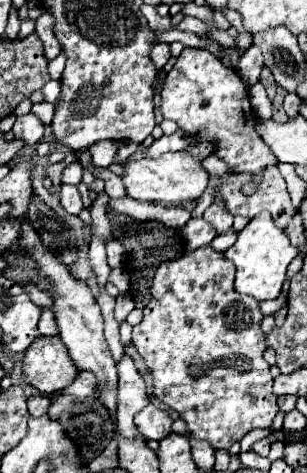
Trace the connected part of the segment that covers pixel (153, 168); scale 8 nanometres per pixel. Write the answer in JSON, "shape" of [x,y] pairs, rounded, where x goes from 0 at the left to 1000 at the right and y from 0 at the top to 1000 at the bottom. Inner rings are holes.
{"shape":[[[577,319],[577,323],[531,323],[511,336],[453,336],[453,340],[420,340],[407,345],[407,366],[401,366],[401,387],[414,395],[414,412],[453,425],[492,425],[492,429],[524,429],[524,433],[616,433],[635,429],[661,404],[674,400],[681,370],[648,357],[648,362],[603,362],[603,340],[642,340],[622,332],[609,319]]]}

